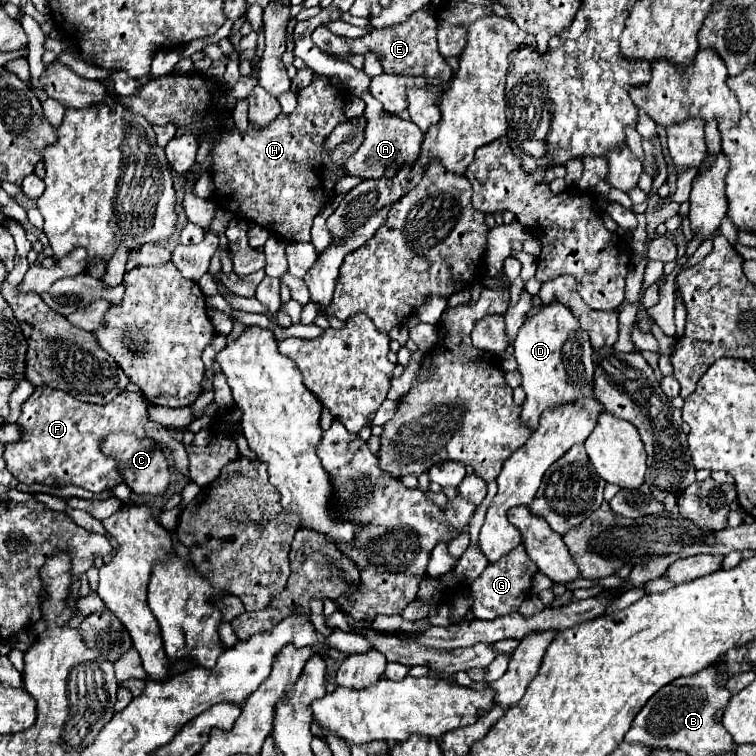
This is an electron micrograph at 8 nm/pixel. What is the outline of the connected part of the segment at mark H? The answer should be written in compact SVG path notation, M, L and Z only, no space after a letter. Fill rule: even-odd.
M170 73L162 75L156 79L150 79L138 93L134 93L130 99L116 95L116 99L126 107L126 111L134 111L142 115L150 125L176 125L178 129L186 129L192 123L202 123L202 131L196 133L200 141L210 143L210 177L214 183L214 201L218 207L226 207L232 215L238 215L242 219L250 219L258 223L260 227L266 227L268 231L274 231L278 237L286 241L310 241L310 227L314 217L318 215L320 207L328 205L328 201L334 197L334 185L336 179L342 177L342 163L348 155L352 155L358 145L362 143L364 135L356 135L350 141L342 143L338 149L332 153L324 151L324 141L332 133L332 129L340 123L346 121L346 115L342 111L344 101L346 101L346 91L340 85L336 77L326 77L326 75L316 75L312 83L298 93L298 105L290 115L278 115L270 125L266 127L254 127L252 123L248 125L246 133L240 133L236 127L224 129L226 121L232 121L230 113L232 107L226 107L224 101L224 91L218 81L206 77L204 73L190 73L190 75L180 75L180 73Z

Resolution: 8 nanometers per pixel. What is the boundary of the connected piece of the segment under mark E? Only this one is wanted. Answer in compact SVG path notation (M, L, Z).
M430 1L428 7L413 13L402 25L396 25L392 29L374 29L372 35L364 35L358 39L348 39L348 37L340 37L334 35L330 29L326 27L316 27L312 41L314 45L332 57L338 59L346 59L352 55L366 55L366 53L374 53L378 57L378 61L382 63L382 71L390 73L390 75L422 75L426 79L440 79L442 83L448 83L452 79L452 69L448 67L448 63L442 59L442 55L438 53L438 45L436 45L436 19L434 19L434 3Z

